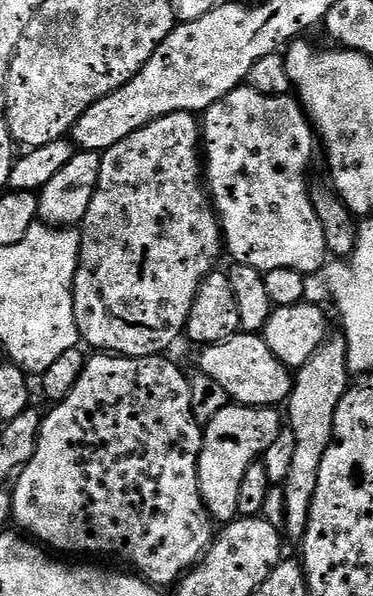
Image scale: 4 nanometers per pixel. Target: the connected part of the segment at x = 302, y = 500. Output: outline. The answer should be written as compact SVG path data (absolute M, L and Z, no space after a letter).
M341 334L328 335L323 345L313 354L313 358L309 358L309 362L302 364L294 373L291 396L285 405L285 420L297 447L293 449L293 463L289 466L289 474L281 485L285 502L282 525L288 541L302 541L307 532L313 494L317 494L317 474L321 474L321 458L325 458L325 450L329 450L331 445L337 406L352 383L353 373L349 370L347 361L347 339Z

